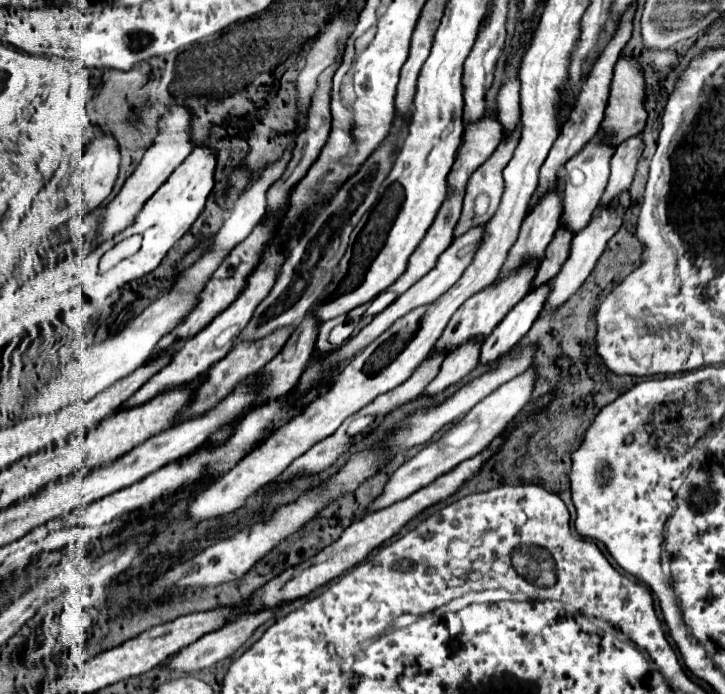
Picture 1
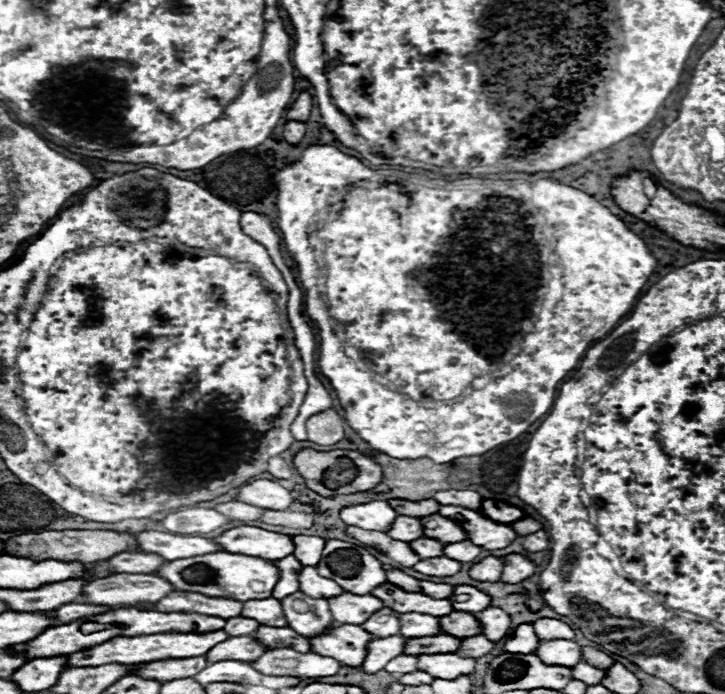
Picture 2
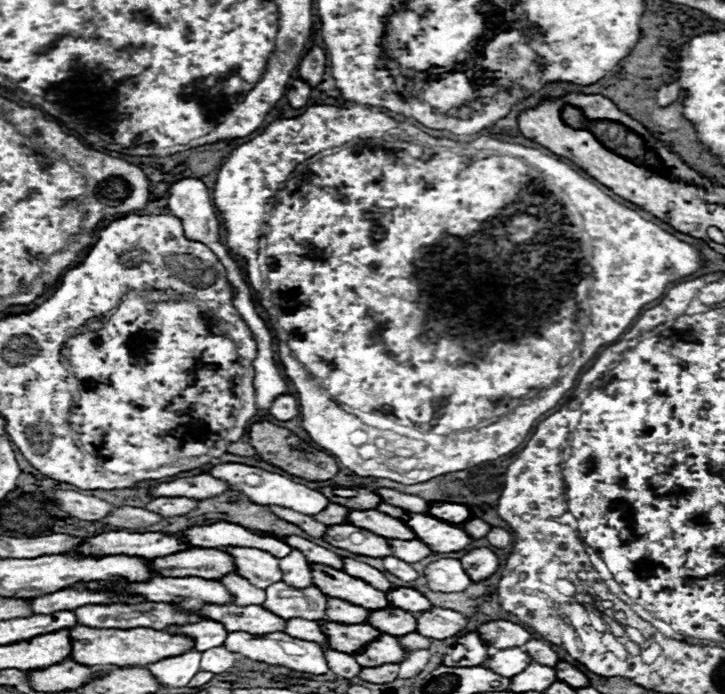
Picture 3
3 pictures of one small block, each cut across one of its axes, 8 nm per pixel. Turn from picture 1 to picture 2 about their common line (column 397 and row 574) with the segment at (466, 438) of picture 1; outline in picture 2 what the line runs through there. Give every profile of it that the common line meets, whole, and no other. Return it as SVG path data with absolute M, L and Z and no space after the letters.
M488 556L470 568L470 576L480 582L498 582L502 570L504 570L504 560L496 556Z

